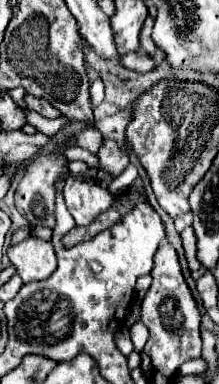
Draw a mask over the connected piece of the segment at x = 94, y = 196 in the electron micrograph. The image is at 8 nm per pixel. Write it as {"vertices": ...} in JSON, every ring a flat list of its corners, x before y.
{"vertices":[[68,177,64,183,64,201,78,225,90,225,112,205,114,195,94,181,86,183,78,177]]}

